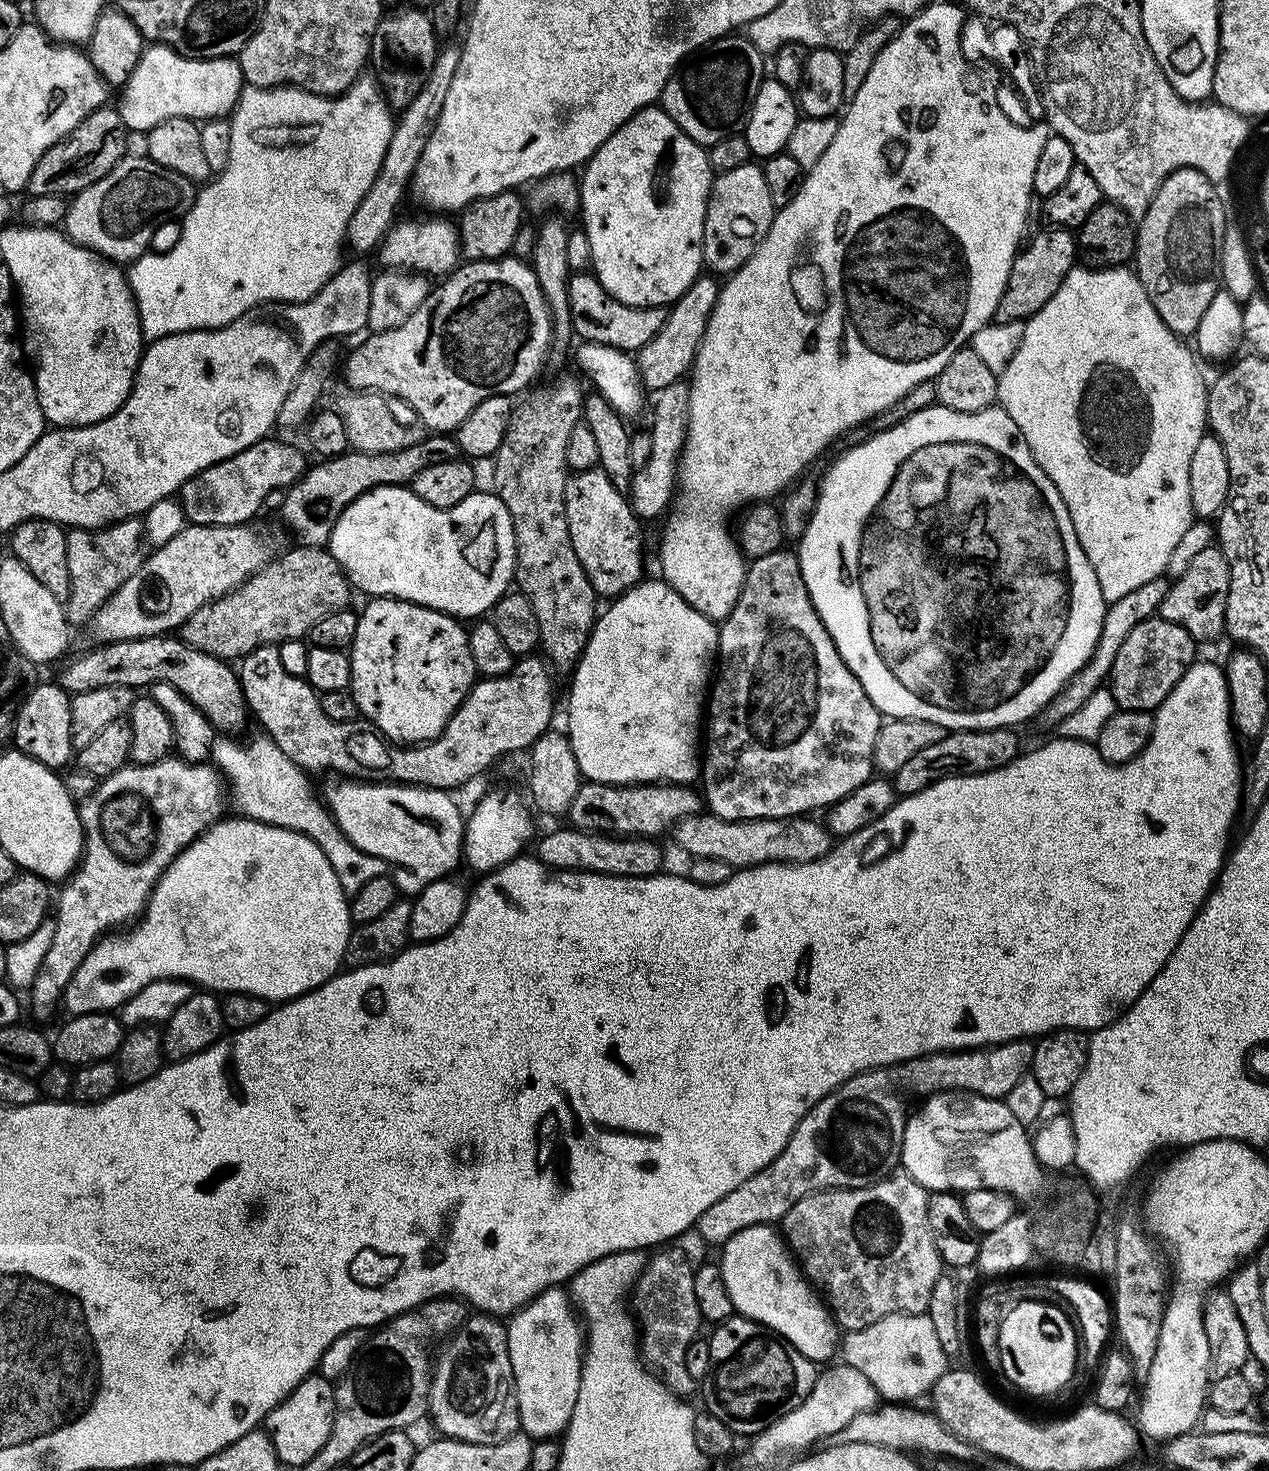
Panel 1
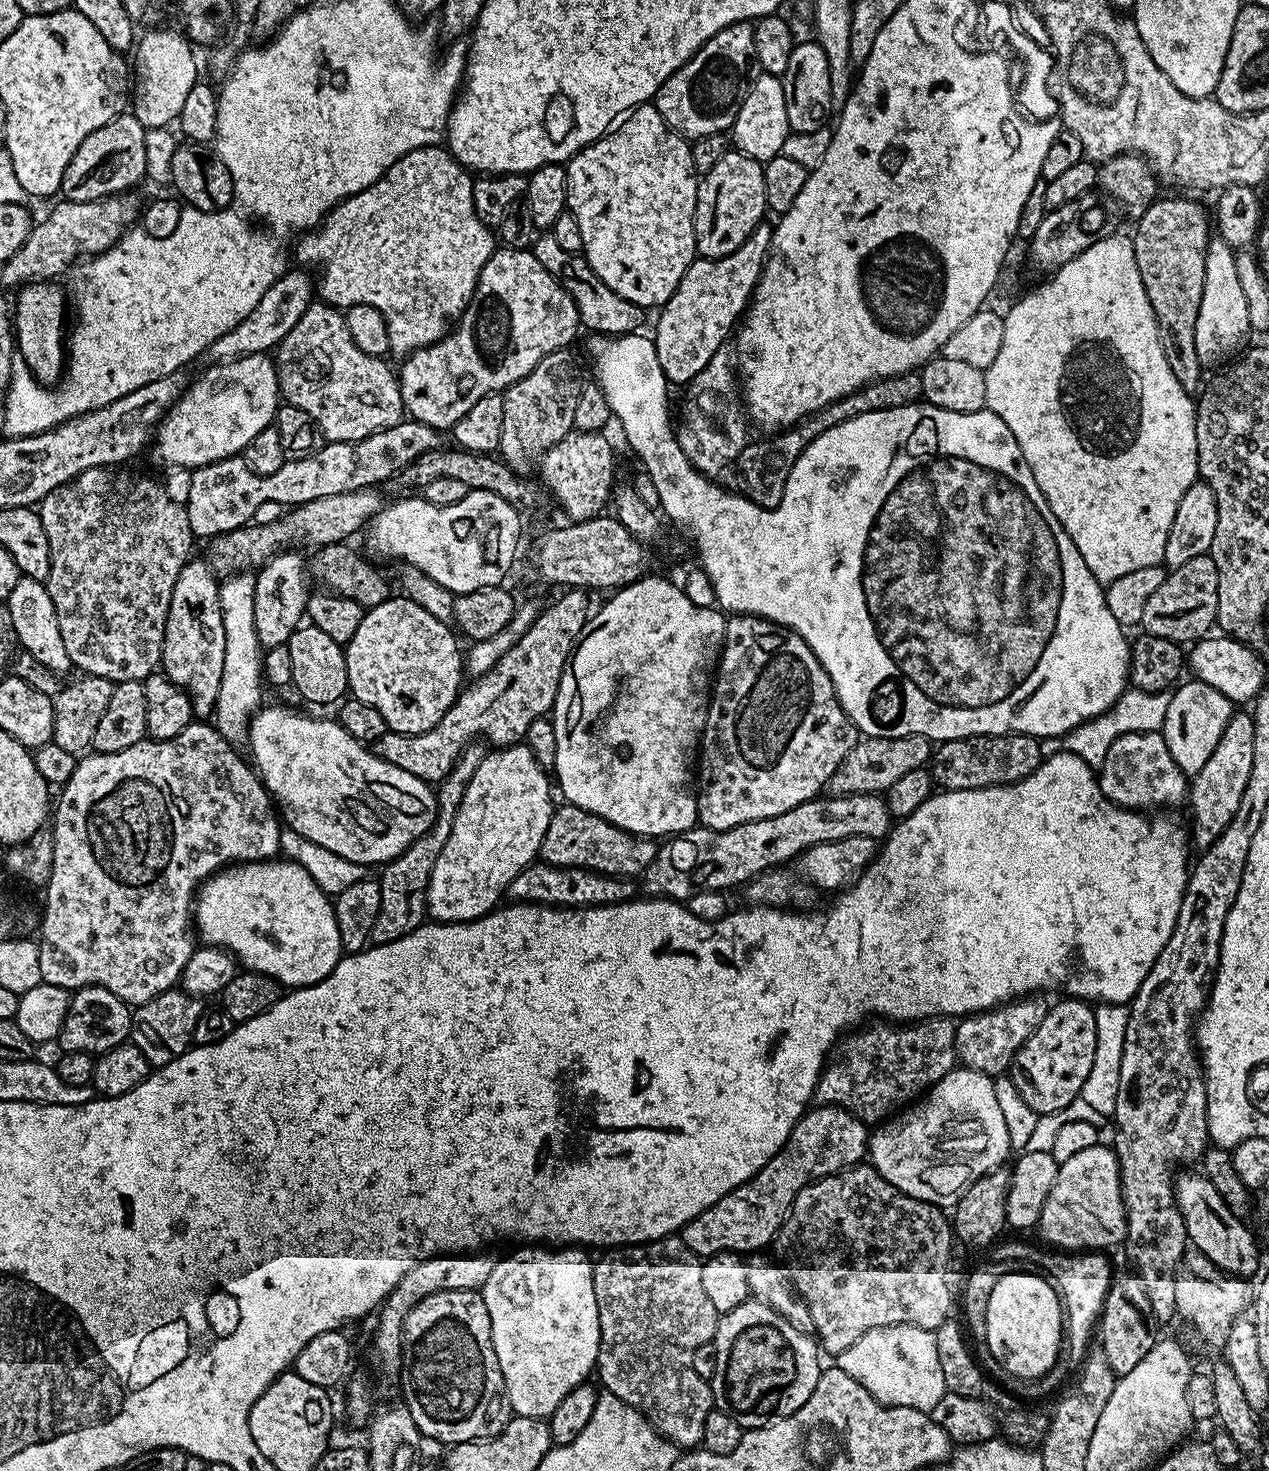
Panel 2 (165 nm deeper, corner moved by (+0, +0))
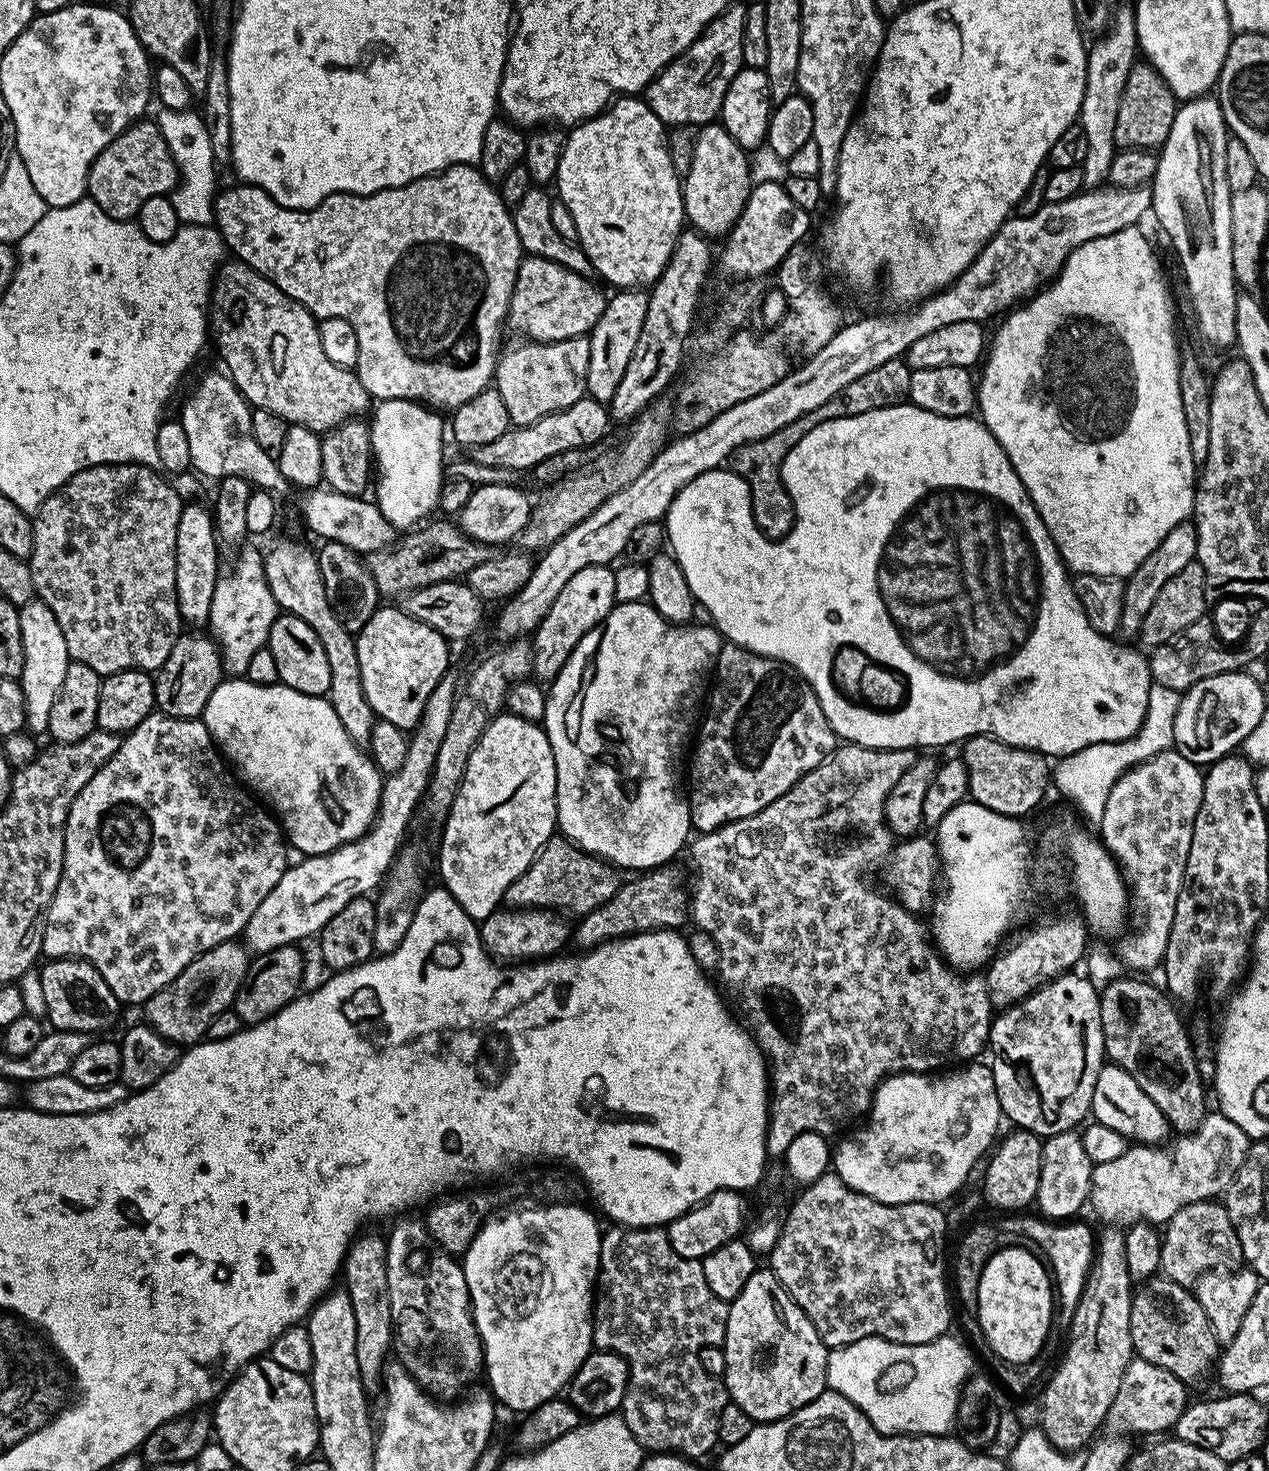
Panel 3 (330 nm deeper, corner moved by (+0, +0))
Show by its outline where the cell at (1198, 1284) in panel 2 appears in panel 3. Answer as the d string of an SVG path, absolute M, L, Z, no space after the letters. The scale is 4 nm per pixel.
M1199 1200L1182 1206L1174 1218L1170 1218L1162 1232L1160 1241L1160 1272L1167 1279L1185 1286L1195 1285L1196 1279L1205 1272L1215 1269L1223 1260L1242 1257L1242 1246L1238 1234L1230 1222L1230 1214L1223 1203L1216 1200Z

